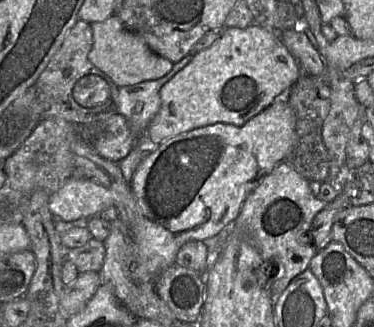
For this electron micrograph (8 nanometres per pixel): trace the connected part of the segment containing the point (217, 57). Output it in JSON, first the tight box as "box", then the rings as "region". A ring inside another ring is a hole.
{"box":[146,23,302,148],"region":[[[256,23],[246,28],[223,28],[219,39],[196,53],[183,69],[161,87],[160,109],[146,129],[149,146],[156,148],[180,133],[215,123],[243,125],[284,96],[300,77],[302,68],[282,43],[278,32]]]}

